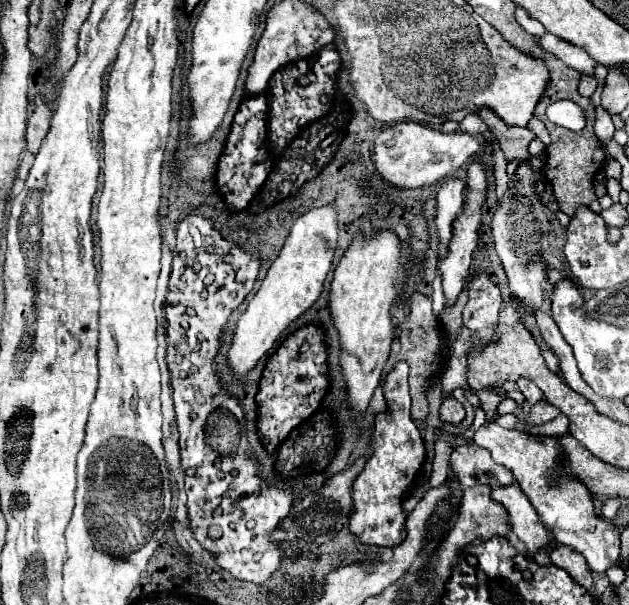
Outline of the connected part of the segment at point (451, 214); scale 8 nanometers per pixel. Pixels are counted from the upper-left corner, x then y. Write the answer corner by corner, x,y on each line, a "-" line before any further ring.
460,178
446,180
436,194
436,218
438,228
438,260
448,254
448,244
454,234
454,222
464,212
464,182

